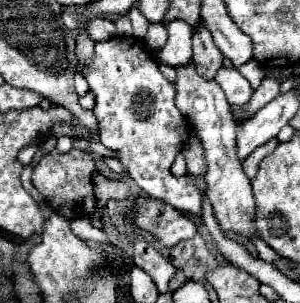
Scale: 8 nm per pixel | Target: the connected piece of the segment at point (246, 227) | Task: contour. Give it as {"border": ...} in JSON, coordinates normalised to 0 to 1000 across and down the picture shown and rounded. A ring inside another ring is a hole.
{"border":[[[647,205],[607,211],[593,218],[593,251],[587,251],[587,350],[627,389],[647,442],[667,455],[680,482],[693,535],[693,574],[680,581],[680,594],[693,607],[693,653],[713,680],[733,752],[780,759],[807,779],[860,772],[840,733],[853,686],[853,667],[840,653],[840,614],[780,488],[780,449],[793,409],[780,409],[773,396],[767,343],[740,290],[720,277],[720,264],[673,264],[673,251],[660,251],[660,224],[647,224]]]}

